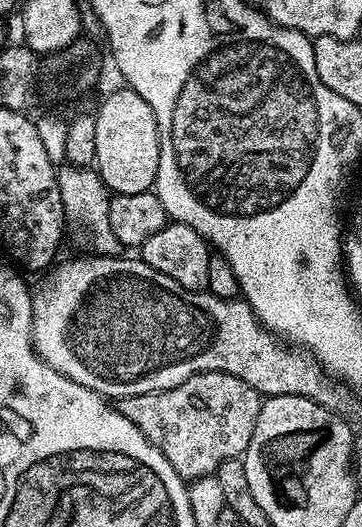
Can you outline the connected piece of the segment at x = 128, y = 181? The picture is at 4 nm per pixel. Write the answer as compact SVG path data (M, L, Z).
M128 88L113 90L95 111L95 156L97 174L113 194L153 190L159 172L159 128L151 104Z

